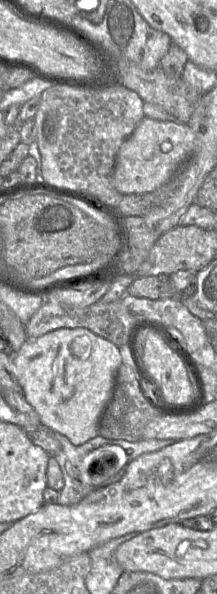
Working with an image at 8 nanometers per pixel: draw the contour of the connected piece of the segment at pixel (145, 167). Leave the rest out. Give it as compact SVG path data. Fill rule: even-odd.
M144 116L122 143L116 156L113 184L122 195L148 194L165 184L192 151L195 133L179 121L159 121Z

